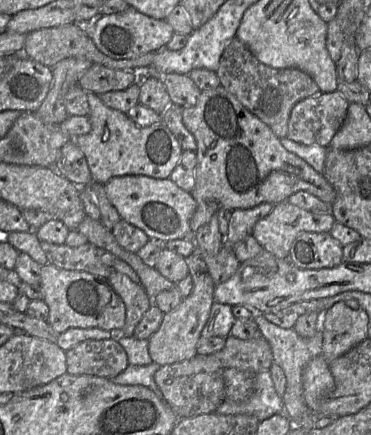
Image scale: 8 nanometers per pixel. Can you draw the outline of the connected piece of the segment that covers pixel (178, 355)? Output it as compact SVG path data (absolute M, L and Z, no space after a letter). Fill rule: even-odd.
M195 251L186 257L189 276L193 281L193 289L188 297L172 311L165 313L158 330L149 338L149 353L153 360L160 365L173 364L197 355L197 345L202 330L210 316L212 304L215 302L213 282L204 257Z

